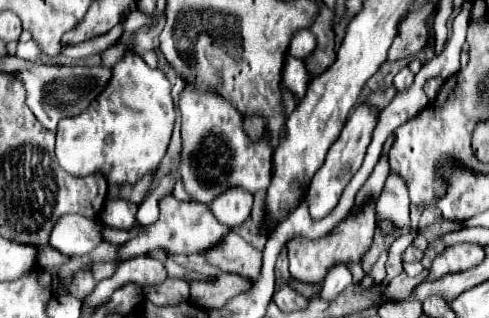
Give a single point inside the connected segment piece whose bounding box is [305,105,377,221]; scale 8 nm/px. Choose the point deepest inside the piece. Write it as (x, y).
(344, 158)

